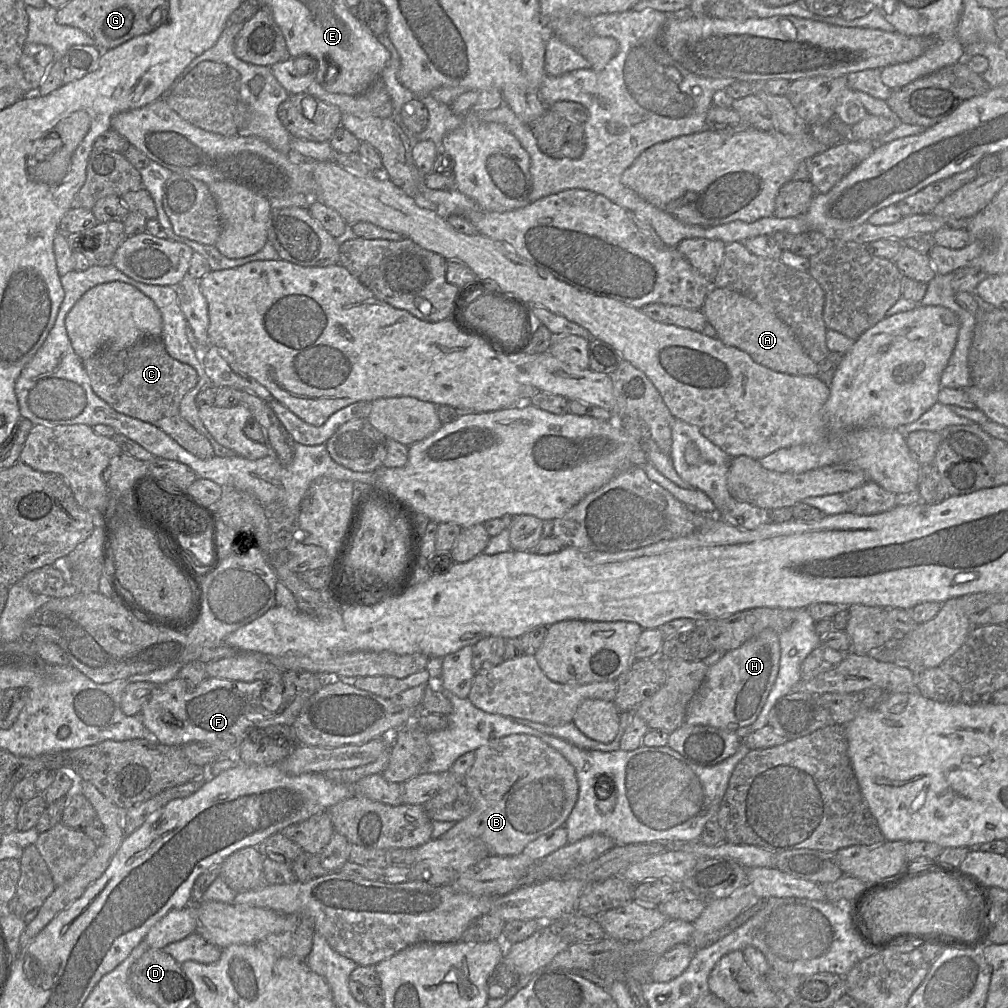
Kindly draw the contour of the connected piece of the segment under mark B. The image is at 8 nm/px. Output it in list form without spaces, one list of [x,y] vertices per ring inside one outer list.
[[[512,734],[494,739],[474,752],[474,763],[461,779],[471,797],[471,812],[440,839],[475,837],[486,843],[491,855],[512,856],[522,854],[528,843],[564,825],[578,798],[578,782],[574,767],[558,751],[537,737]]]

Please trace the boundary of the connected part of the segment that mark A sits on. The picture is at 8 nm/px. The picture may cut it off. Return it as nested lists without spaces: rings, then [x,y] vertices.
[[[713,287],[701,311],[727,346],[746,352],[754,362],[775,372],[794,376],[818,376],[820,371],[805,352],[792,330],[770,309],[751,298],[727,288]]]

